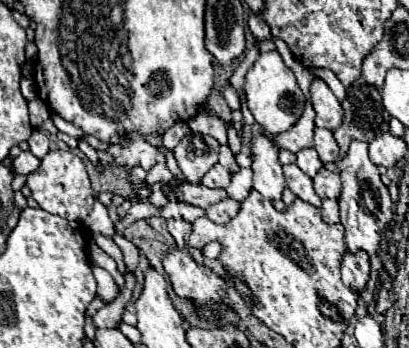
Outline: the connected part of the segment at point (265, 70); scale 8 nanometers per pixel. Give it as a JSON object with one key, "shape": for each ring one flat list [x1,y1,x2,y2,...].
{"shape":[[276,50,258,56,252,70,246,74,244,92,246,92,248,110,254,114,256,124,260,124,260,128,268,134,280,134,290,130,298,122,306,106,306,96,298,88,294,72,284,64,284,60]]}

